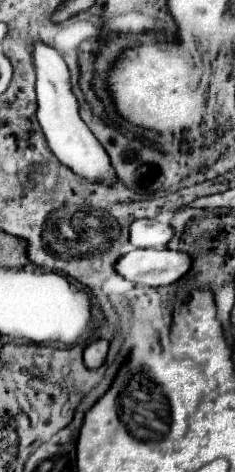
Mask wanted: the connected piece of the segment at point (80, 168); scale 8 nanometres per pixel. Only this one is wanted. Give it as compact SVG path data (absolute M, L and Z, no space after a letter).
M38 41L32 45L32 59L36 69L36 93L38 93L38 123L46 135L46 141L52 149L52 153L58 157L60 163L64 163L68 169L72 169L78 177L102 185L118 185L118 175L110 163L110 157L104 153L102 145L96 141L96 137L90 133L86 123L78 115L78 103L74 99L72 87L70 87L70 73L64 63L64 59L52 49L50 45Z

